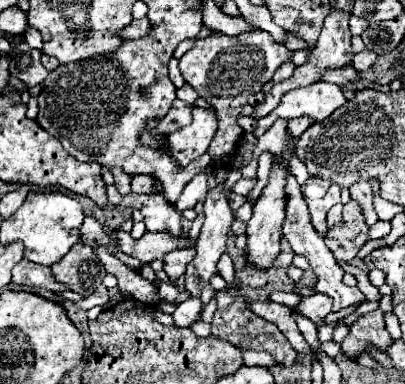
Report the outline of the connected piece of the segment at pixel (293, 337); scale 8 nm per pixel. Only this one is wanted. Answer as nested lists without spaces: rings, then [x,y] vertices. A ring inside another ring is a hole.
[[[249,302],[249,310],[255,312],[259,318],[273,322],[291,342],[291,346],[299,352],[299,354],[309,354],[309,344],[305,342],[303,334],[299,332],[293,316],[291,316],[291,308],[283,306],[283,304],[273,304],[273,302]]]

